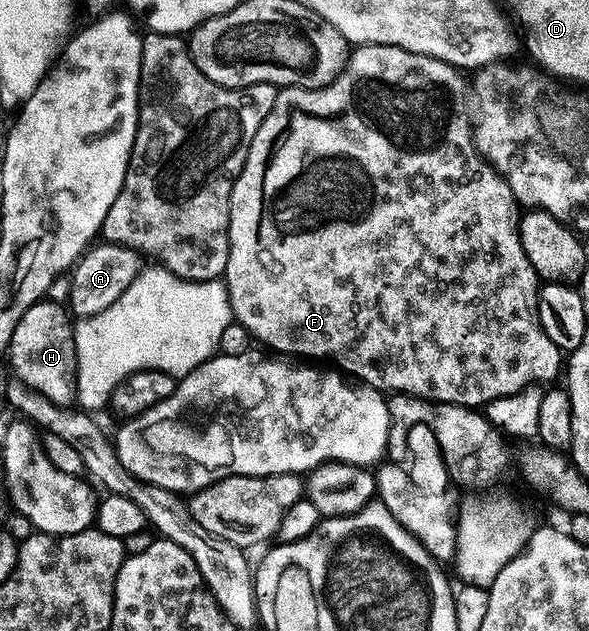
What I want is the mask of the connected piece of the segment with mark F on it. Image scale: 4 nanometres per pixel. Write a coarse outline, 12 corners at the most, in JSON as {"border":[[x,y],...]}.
{"border":[[462,70],[278,88],[229,200],[266,350],[484,407],[560,373]]}

